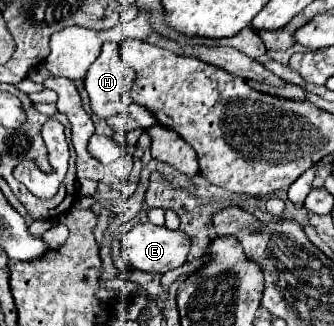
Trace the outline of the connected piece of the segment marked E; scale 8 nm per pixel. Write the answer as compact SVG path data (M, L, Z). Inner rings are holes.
M139 222L121 238L121 258L133 268L151 274L165 274L167 270L179 268L185 264L189 254L189 240L181 230L167 230L165 226L155 226L151 222Z

